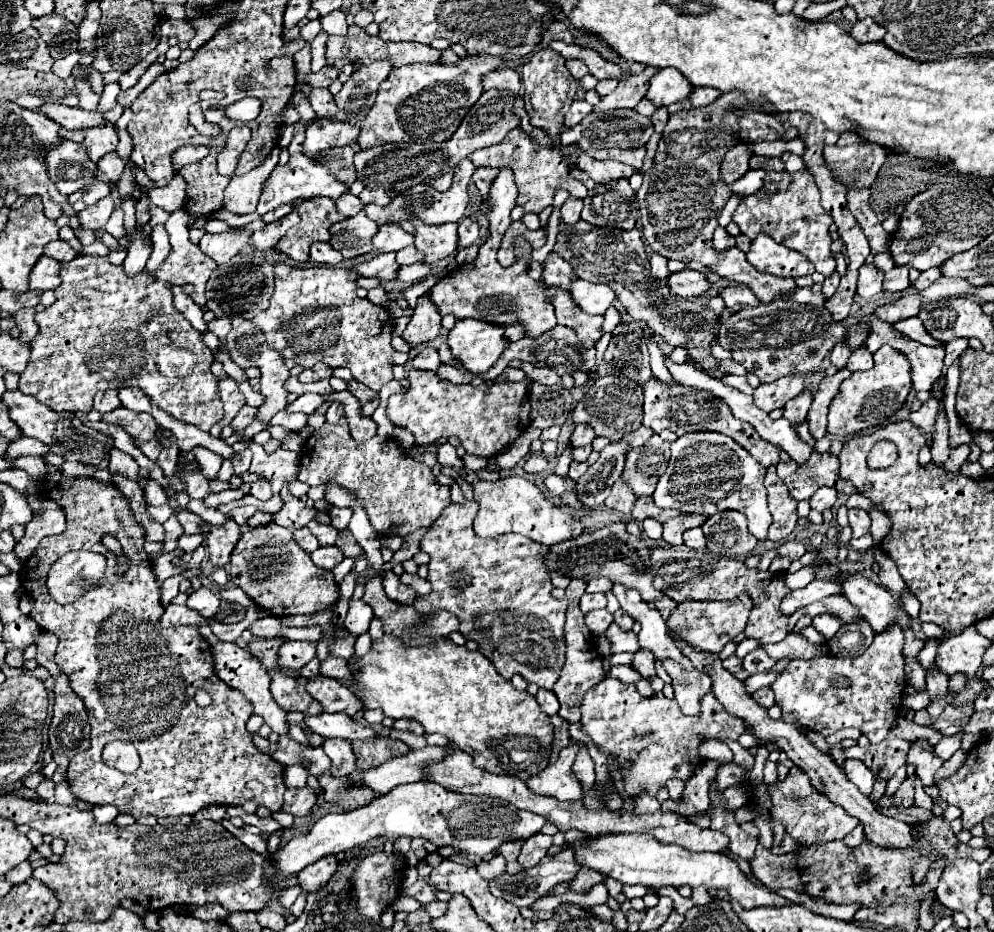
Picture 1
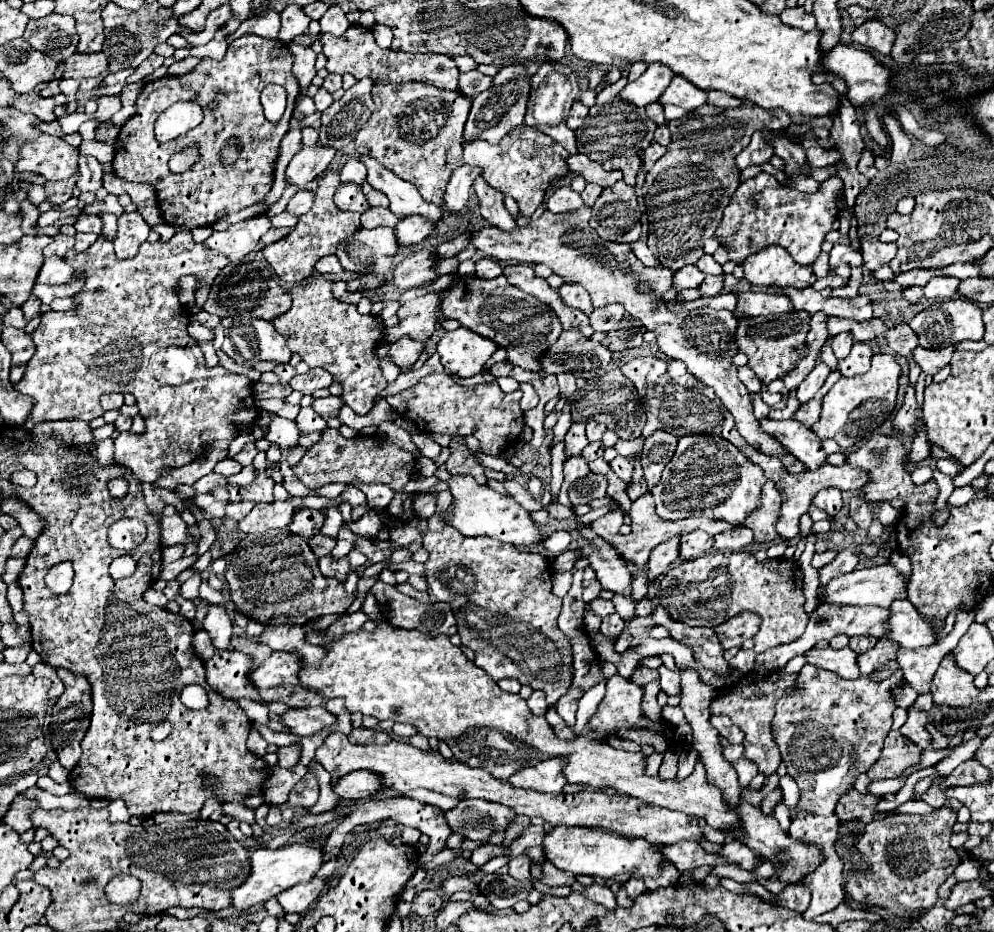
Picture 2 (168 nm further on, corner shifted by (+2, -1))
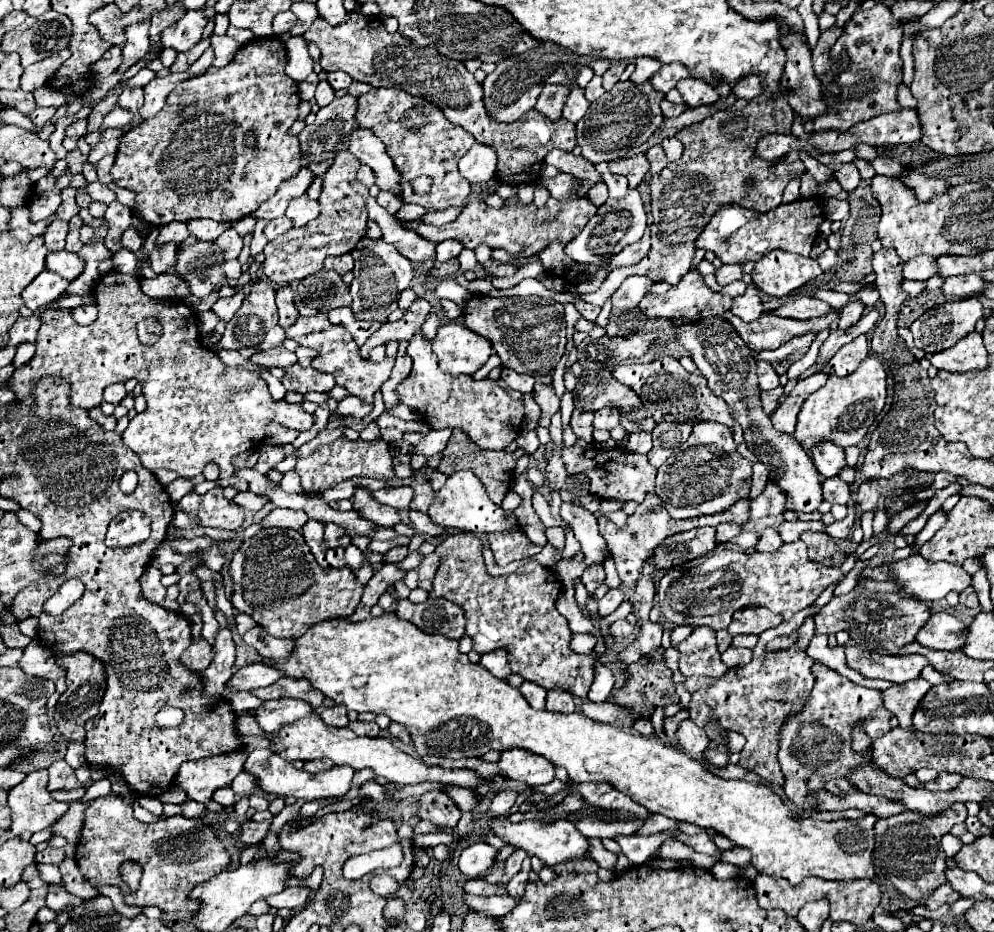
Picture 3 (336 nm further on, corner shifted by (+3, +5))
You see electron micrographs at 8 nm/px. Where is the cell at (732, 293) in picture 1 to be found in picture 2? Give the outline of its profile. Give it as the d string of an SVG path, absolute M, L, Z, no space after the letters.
M744 291L738 293L738 305L734 309L734 317L740 319L742 315L746 317L766 317L766 315L782 315L786 311L792 311L792 303L788 297L782 295L770 295L770 293L762 293L762 291Z

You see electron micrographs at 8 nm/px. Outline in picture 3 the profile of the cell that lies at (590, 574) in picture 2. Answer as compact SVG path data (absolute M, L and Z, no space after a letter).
M589 565L581 577L585 589L589 593L593 593L603 581L605 581L605 571L603 571L603 565Z

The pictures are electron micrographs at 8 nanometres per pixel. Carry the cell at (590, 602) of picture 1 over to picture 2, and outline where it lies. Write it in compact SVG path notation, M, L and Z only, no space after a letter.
M596 597L596 599L590 601L588 605L590 605L590 611L592 611L594 615L598 615L598 617L606 617L606 615L614 613L612 601L606 601L606 599L602 599L602 597Z

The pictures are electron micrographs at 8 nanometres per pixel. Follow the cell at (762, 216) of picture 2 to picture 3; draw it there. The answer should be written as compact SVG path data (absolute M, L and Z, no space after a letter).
M799 199L795 203L781 203L773 211L757 213L743 209L739 205L721 207L707 227L697 237L695 249L713 251L723 263L747 263L759 261L773 249L783 249L797 255L809 255L813 243L817 241L817 229L823 221L823 207L817 199Z

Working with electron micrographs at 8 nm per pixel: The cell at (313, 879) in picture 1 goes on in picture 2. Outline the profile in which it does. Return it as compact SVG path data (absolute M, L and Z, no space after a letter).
M314 877L302 885L294 885L294 889L286 889L278 895L280 905L286 913L304 913L308 907L320 897L326 881L322 877Z

